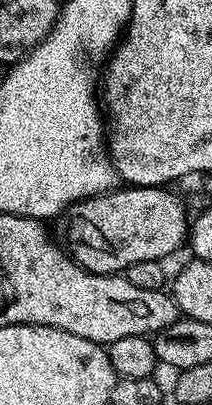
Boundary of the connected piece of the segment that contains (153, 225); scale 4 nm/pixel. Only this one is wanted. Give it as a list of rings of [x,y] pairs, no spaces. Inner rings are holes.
[[[126,185],[121,189],[107,191],[105,195],[94,195],[90,199],[75,203],[69,208],[69,215],[70,224],[66,227],[67,240],[65,239],[69,250],[83,267],[102,274],[125,272],[126,267],[136,265],[136,261],[166,261],[169,255],[176,254],[184,247],[188,239],[186,207],[165,186]]]

